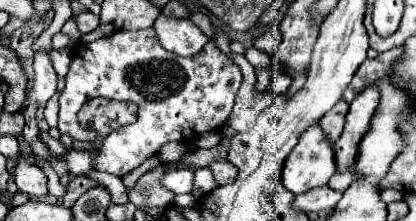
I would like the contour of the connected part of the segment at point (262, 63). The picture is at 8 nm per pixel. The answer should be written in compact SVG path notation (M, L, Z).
M250 47L244 55L246 55L246 59L250 61L250 65L256 71L254 91L258 91L258 93L268 91L268 87L270 87L270 73L272 73L272 69L270 69L270 57L266 53L254 49L254 47Z

